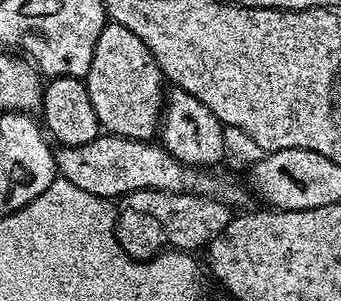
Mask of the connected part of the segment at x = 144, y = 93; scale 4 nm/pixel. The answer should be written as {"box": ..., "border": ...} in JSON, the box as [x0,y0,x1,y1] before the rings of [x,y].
{"box":[86,23,166,141],"border":[[[105,23],[102,34],[98,34],[98,46],[94,46],[86,83],[90,102],[94,102],[94,114],[98,114],[105,133],[146,141],[157,135],[160,114],[164,111],[166,81],[146,42],[142,42],[134,30]]]}

